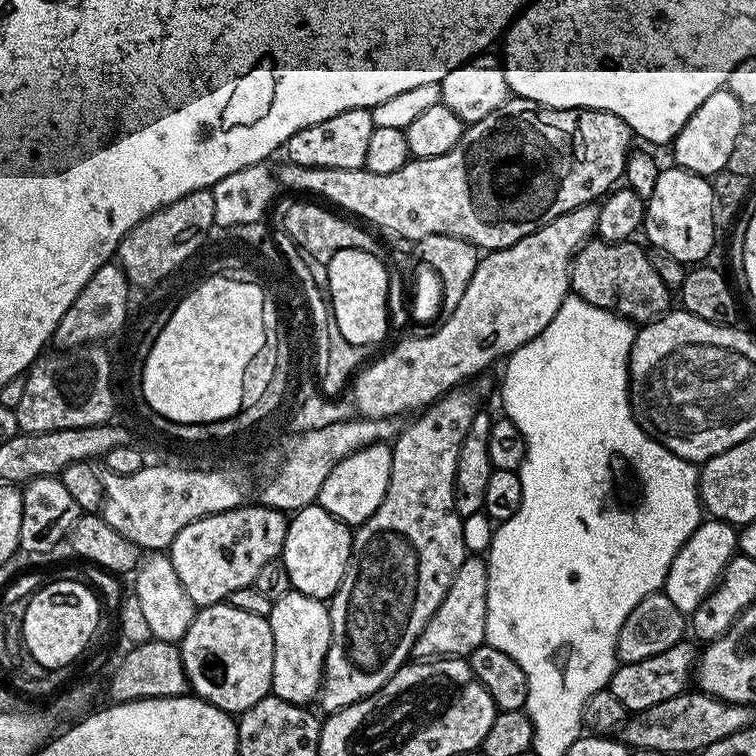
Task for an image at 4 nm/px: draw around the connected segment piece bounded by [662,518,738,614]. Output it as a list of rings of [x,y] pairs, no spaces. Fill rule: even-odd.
[[[705,519],[694,530],[694,534],[686,538],[678,554],[674,556],[674,562],[670,562],[670,570],[662,589],[664,596],[670,598],[670,602],[674,602],[674,606],[678,606],[678,610],[686,614],[698,610],[698,606],[702,606],[705,598],[716,589],[721,574],[737,552],[737,529],[724,520]]]

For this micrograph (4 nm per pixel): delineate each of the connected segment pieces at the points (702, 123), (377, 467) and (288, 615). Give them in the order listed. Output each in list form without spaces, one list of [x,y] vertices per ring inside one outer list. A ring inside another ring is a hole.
[[[727,87],[719,88],[682,126],[682,130],[676,135],[676,139],[670,145],[670,151],[674,159],[675,167],[684,168],[687,172],[693,172],[705,178],[717,176],[727,169],[730,162],[730,153],[734,150],[734,142],[738,134],[742,134],[746,123],[746,109],[734,94],[730,94]]]
[[[375,444],[360,448],[354,454],[342,458],[334,470],[330,470],[330,478],[322,482],[318,503],[334,518],[343,524],[359,526],[378,510],[382,498],[386,494],[386,486],[390,482],[390,462],[392,450],[388,444]]]
[[[295,590],[287,592],[282,598],[272,601],[272,609],[266,617],[274,634],[274,674],[272,675],[271,695],[282,698],[291,704],[311,705],[319,697],[320,684],[324,680],[324,663],[330,650],[329,605],[315,600]]]

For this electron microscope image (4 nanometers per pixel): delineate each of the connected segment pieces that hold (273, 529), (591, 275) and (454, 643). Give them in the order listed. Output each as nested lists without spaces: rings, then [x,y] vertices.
[[[247,504],[198,518],[174,538],[170,549],[172,565],[197,609],[227,601],[234,590],[253,587],[258,570],[283,553],[289,517],[276,508]]]
[[[593,238],[572,257],[570,269],[570,288],[575,295],[599,308],[606,308],[624,317],[629,322],[647,322],[658,320],[669,311],[669,288],[664,285],[662,278],[658,278],[658,270],[648,261],[648,252],[640,249],[636,242],[624,240],[620,244],[608,244],[605,240]]]
[[[469,555],[462,562],[442,606],[434,610],[430,622],[422,630],[412,648],[416,658],[467,658],[475,648],[485,643],[486,598],[488,597],[488,565],[479,555]]]

